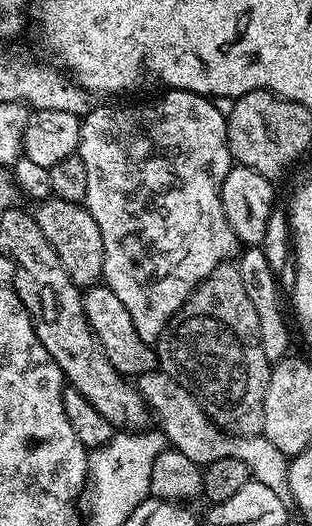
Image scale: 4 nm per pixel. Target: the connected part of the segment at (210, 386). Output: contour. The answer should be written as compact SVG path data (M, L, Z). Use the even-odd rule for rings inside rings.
M223 261L216 269L212 269L212 273L206 280L186 298L184 305L170 318L169 323L166 324L166 328L158 336L156 354L160 370L165 375L170 375L180 385L184 385L184 389L188 389L194 394L198 402L205 407L206 414L222 430L230 432L231 435L262 434L262 430L264 429L264 393L268 393L268 381L270 380L270 368L272 365L264 357L264 345L260 345L260 317L256 317L256 305L252 305L252 297L248 297L248 293L244 289L244 281L238 272L237 262Z

